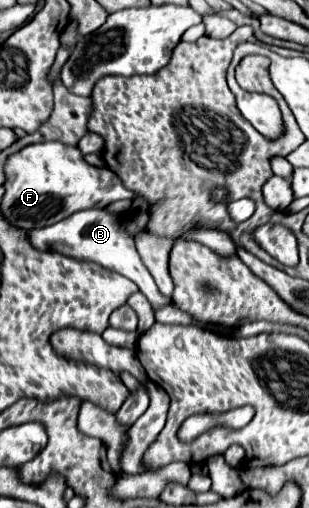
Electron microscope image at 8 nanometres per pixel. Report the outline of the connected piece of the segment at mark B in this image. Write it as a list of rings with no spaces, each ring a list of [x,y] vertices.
[[[90,208],[90,210],[82,210],[76,212],[74,216],[68,216],[66,220],[50,226],[50,228],[36,228],[30,232],[30,240],[38,250],[56,250],[62,252],[66,256],[72,258],[84,258],[84,260],[92,260],[112,272],[118,272],[126,278],[130,278],[140,292],[150,300],[152,306],[164,306],[170,304],[170,298],[162,296],[156,288],[156,282],[152,278],[152,274],[148,272],[148,268],[144,266],[136,244],[134,244],[134,236],[126,232],[126,228],[122,228],[122,220],[128,220],[134,212],[126,212],[126,216],[118,216],[118,214],[110,214],[108,208]]]

